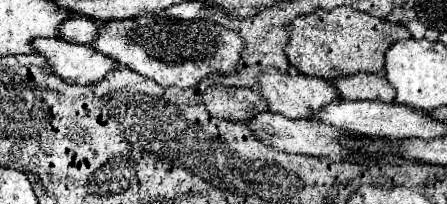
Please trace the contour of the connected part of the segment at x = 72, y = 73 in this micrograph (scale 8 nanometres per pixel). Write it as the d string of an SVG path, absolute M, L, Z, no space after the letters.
M36 39L32 45L66 83L92 85L118 67L116 59L98 53L88 45L74 45L64 39Z

